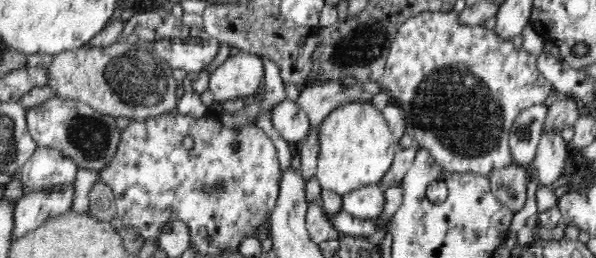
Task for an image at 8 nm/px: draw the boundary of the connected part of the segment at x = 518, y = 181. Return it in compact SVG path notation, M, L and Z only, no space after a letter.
M512 164L488 175L490 190L506 208L521 210L526 202L526 184L530 179L530 170Z

